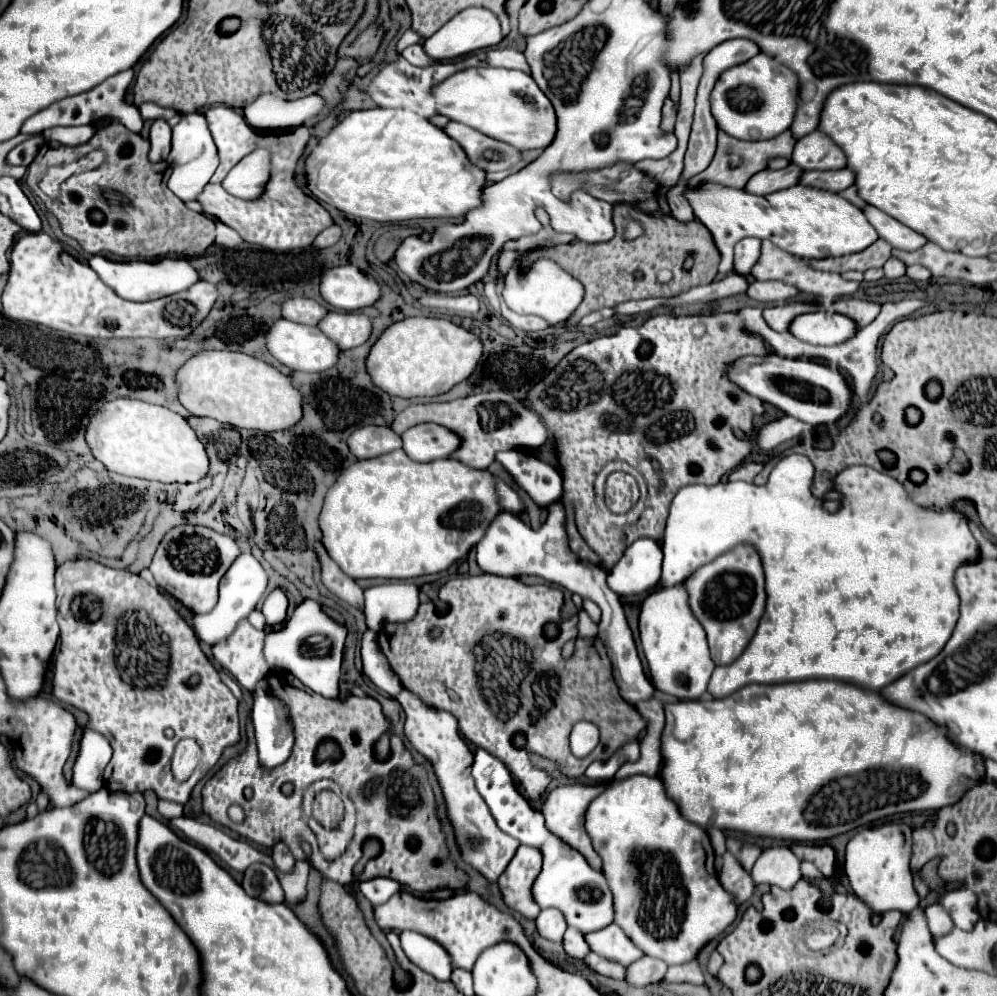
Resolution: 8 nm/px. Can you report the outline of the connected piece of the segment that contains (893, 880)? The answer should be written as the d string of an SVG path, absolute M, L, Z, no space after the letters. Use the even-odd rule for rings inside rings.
M896 823L864 829L856 833L846 845L844 873L850 879L852 891L878 913L884 913L890 909L910 913L920 907L920 897L912 885L912 871L910 871L912 839L902 829L904 827Z

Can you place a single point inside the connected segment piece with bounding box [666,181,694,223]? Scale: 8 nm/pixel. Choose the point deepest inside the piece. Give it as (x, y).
(679, 209)

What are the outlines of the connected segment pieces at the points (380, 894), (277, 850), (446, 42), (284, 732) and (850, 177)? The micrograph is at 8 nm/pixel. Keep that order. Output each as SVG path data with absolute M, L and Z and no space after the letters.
M376 877L370 881L362 881L358 887L360 887L362 895L370 901L372 907L386 903L396 891L400 891L400 883L394 879L388 879L388 877Z
M278 841L274 847L272 847L272 859L276 863L276 867L280 871L290 871L294 867L294 857L290 853L290 849L284 845L284 841Z
M468 7L424 41L430 57L444 61L492 47L496 33L496 15L484 7Z
M266 679L258 681L258 687L254 687L254 711L252 711L252 723L254 723L254 737L256 737L256 747L258 747L258 759L264 769L274 769L282 765L294 745L294 729L290 721L290 711L288 707L272 695L272 691L266 687Z
M844 167L842 171L806 171L800 179L802 185L810 185L810 187L818 187L818 189L826 189L826 191L834 191L840 193L846 187L850 187L854 183L854 171Z

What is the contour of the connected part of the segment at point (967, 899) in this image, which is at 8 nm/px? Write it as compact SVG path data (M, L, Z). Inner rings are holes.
M960 887L960 889L952 889L946 891L938 903L948 911L948 915L952 917L954 925L962 931L972 931L974 923L978 923L980 915L976 911L976 893L968 887Z

